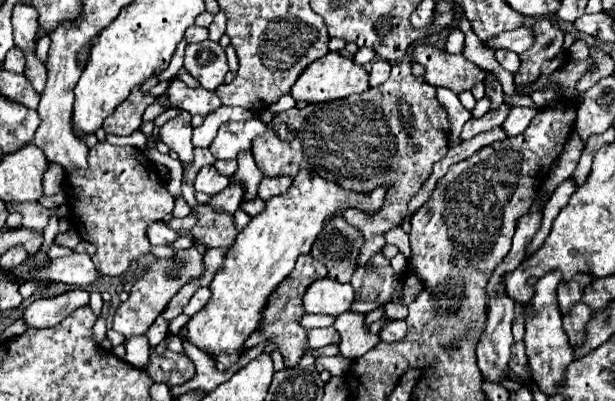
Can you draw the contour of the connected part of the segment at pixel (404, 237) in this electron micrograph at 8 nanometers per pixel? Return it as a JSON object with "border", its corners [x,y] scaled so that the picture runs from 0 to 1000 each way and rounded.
{"border":[[[641,566],[637,576],[628,576],[624,581],[624,591],[628,591],[628,601],[631,606],[641,606],[660,641],[667,636],[667,611],[663,611],[663,581],[657,581],[654,576],[654,566]]]}

